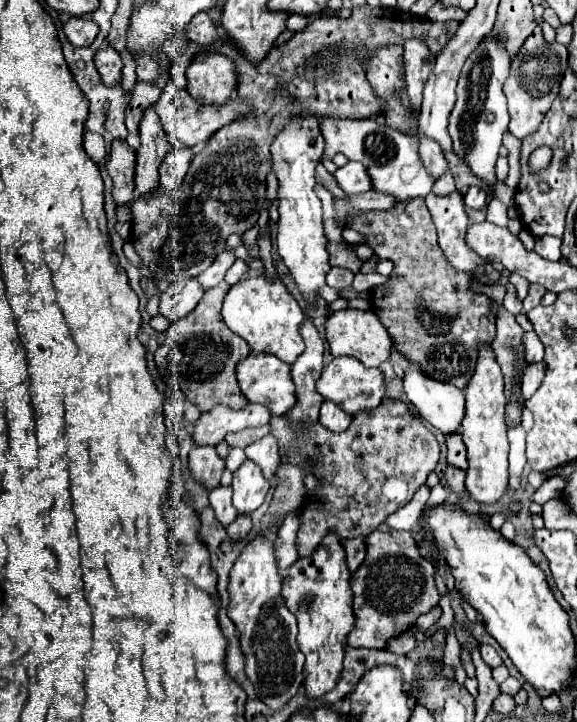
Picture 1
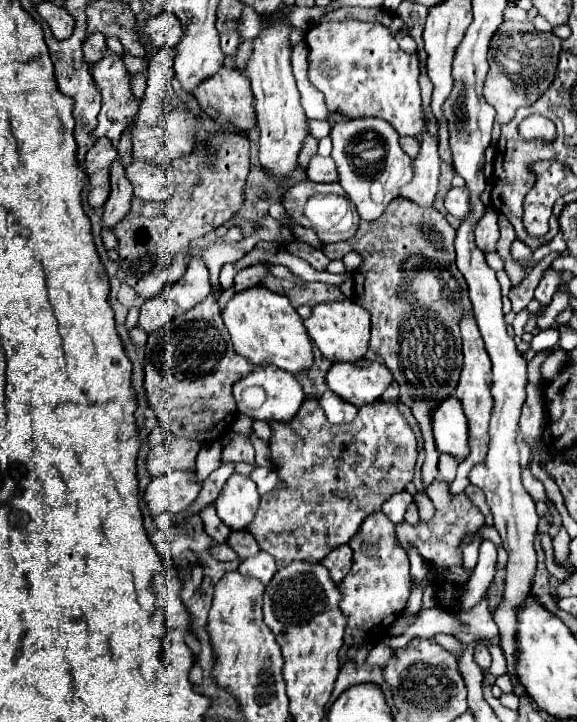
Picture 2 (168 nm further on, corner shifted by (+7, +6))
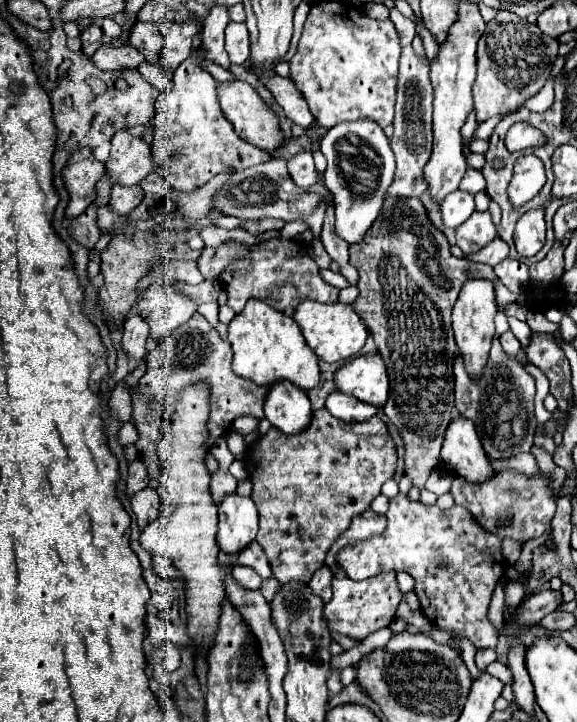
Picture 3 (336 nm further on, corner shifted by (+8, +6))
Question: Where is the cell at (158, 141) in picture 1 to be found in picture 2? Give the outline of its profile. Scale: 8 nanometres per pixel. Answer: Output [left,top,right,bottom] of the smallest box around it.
[102,158,132,226]

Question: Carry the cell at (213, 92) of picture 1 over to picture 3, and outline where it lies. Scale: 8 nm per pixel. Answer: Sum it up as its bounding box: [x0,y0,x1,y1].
[217,80,285,152]

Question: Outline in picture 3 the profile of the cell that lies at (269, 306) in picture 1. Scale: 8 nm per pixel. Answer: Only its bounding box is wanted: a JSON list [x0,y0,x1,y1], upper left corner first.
[229,300,321,392]

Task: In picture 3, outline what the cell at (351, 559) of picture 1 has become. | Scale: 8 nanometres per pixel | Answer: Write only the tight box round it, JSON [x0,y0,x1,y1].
[309,566,333,602]

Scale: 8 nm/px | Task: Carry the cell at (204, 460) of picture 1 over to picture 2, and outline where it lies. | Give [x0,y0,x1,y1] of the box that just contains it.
[144,470,202,514]

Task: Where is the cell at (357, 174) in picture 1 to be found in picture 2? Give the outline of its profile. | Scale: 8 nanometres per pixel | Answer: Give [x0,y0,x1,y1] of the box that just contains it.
[308,154,338,182]

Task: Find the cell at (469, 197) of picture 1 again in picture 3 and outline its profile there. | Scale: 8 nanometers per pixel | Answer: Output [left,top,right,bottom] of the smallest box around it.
[441,190,475,228]

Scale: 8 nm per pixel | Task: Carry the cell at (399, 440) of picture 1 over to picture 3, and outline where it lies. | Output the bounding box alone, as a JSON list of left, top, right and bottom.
[243,408,397,584]

